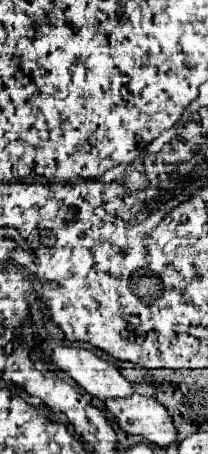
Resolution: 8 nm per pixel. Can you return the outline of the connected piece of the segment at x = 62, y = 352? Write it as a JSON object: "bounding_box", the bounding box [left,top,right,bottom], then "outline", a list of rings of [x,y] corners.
{"bounding_box":[51,345,133,399],"outline":[[[57,345],[51,349],[51,359],[61,371],[65,371],[73,381],[77,381],[87,393],[99,399],[127,397],[133,393],[131,385],[117,371],[117,367],[105,363],[89,349]]]}

